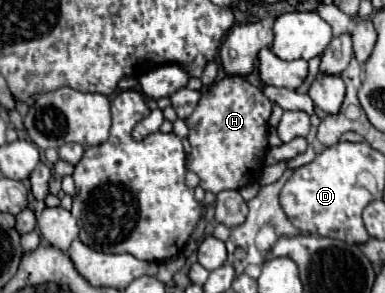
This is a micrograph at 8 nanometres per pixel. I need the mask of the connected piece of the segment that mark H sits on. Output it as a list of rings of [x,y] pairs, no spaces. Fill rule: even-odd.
[[[225,75],[203,91],[199,105],[187,117],[189,143],[191,151],[187,157],[187,169],[197,173],[201,187],[211,193],[225,189],[241,189],[249,183],[255,183],[261,169],[265,153],[269,151],[267,143],[267,121],[271,115],[271,103],[261,93],[259,87],[253,87],[241,77]]]

